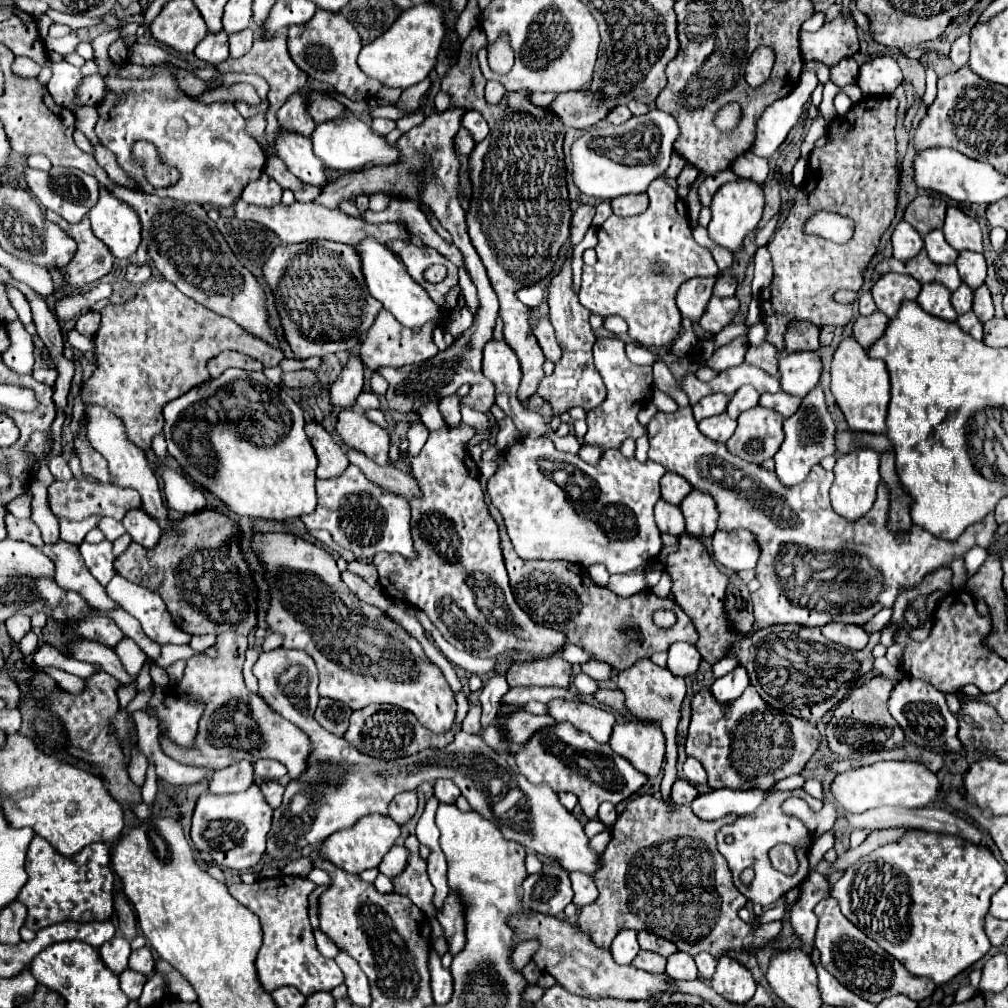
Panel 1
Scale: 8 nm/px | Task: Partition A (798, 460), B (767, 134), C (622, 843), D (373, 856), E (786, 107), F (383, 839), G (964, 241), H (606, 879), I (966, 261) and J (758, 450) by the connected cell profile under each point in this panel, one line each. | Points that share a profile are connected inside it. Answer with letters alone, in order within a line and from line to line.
A
B E
C H
D F
G
I
J

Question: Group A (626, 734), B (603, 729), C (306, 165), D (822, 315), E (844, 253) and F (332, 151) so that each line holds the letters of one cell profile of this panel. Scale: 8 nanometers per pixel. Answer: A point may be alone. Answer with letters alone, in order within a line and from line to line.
A
B
C
D E
F

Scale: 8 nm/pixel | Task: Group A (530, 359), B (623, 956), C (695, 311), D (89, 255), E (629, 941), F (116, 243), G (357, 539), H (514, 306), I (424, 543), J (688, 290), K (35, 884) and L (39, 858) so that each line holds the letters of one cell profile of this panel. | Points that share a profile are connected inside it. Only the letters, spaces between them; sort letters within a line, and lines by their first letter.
A H
B E
C J
D
F
G
I
K L

